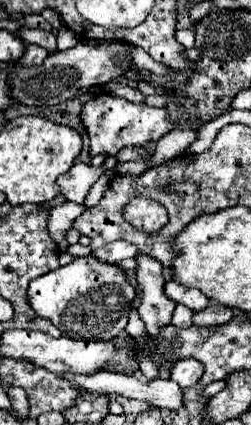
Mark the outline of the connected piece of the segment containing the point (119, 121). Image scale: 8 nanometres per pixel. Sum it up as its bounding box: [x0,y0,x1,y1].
[81,93,165,155]

